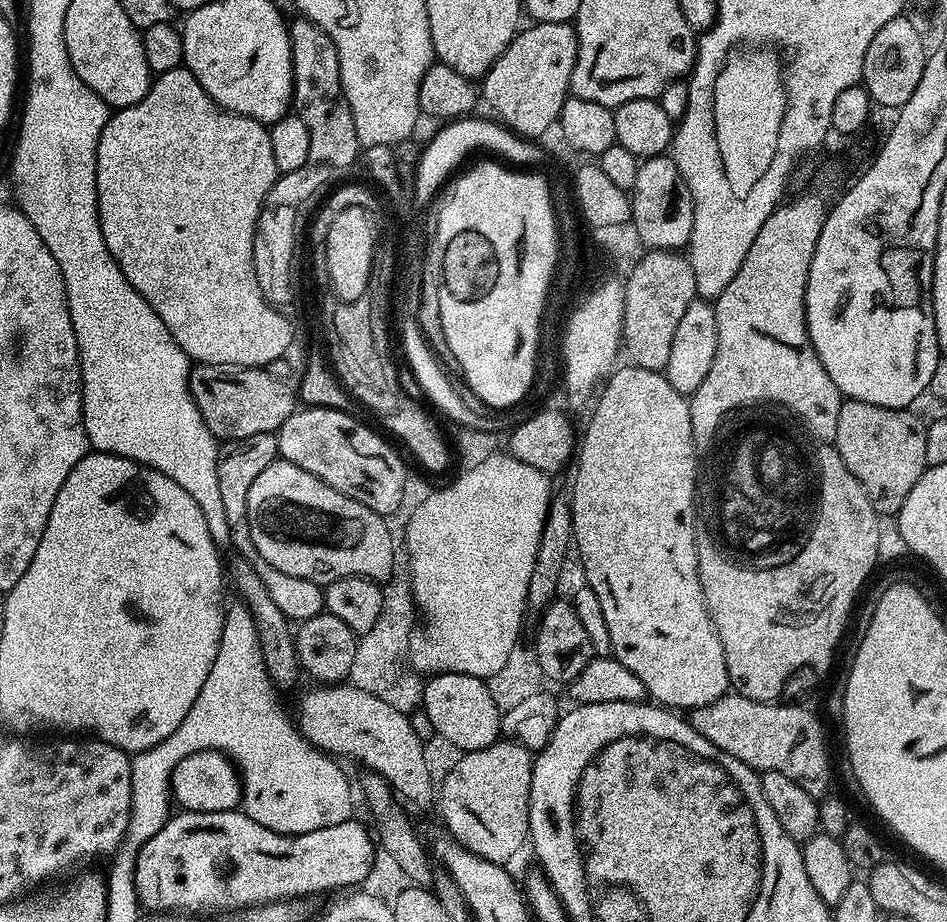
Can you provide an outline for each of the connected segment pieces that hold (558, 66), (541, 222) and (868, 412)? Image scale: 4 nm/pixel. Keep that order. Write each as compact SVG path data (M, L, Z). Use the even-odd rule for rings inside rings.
M533 23L531 27L517 31L510 46L506 46L494 66L490 66L483 76L482 100L501 116L499 119L511 131L524 138L540 138L536 136L559 121L562 106L570 95L578 58L578 38L571 23Z
M500 164L465 167L447 185L444 201L443 196L439 201L440 213L434 216L434 222L442 226L444 250L439 260L439 305L442 332L453 352L453 361L460 363L469 390L482 403L497 410L508 410L521 403L519 400L527 392L529 394L536 380L540 319L552 288L561 242L557 235L549 181L544 181L536 170L513 170Z
M845 399L838 410L838 430L834 441L846 470L858 478L870 506L881 517L899 512L906 494L914 490L914 482L929 467L926 458L926 424L908 408L874 406L870 402Z

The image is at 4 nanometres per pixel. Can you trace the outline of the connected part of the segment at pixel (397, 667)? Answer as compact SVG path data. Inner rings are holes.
M398 568L383 585L382 609L373 629L357 639L353 665L350 666L347 679L356 689L366 690L367 693L382 698L407 716L417 711L424 700L423 677L404 665L409 638L416 628L415 620L417 623L418 609L413 598L411 575L405 569Z

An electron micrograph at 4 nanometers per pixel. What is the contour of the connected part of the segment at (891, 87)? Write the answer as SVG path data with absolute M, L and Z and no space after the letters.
M904 14L895 16L893 20L886 22L886 26L882 26L882 30L878 30L878 34L874 34L874 38L866 50L866 58L862 66L862 83L868 92L868 97L872 99L873 105L880 107L881 104L884 108L892 108L891 110L899 110L906 102L910 102L910 94L914 94L914 90L918 90L918 82L922 78L926 59L926 49L922 44L920 28L917 22L915 24L906 17L907 15Z

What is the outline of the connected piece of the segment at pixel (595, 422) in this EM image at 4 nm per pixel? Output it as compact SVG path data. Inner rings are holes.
M635 366L617 367L603 381L599 389L600 401L588 420L578 440L578 455L575 457L576 477L572 480L572 539L574 548L580 551L580 564L584 567L587 587L598 594L598 603L602 606L602 614L606 617L606 630L610 630L610 646L612 656L626 666L626 670L638 674L645 693L657 705L668 710L685 708L691 710L701 708L729 691L728 671L726 670L726 654L722 654L722 642L718 642L718 634L710 622L710 614L706 610L706 602L702 598L702 586L698 582L698 558L696 557L696 533L698 524L692 521L696 502L696 444L692 441L690 430L689 397L682 395L664 376L663 372L642 370Z

